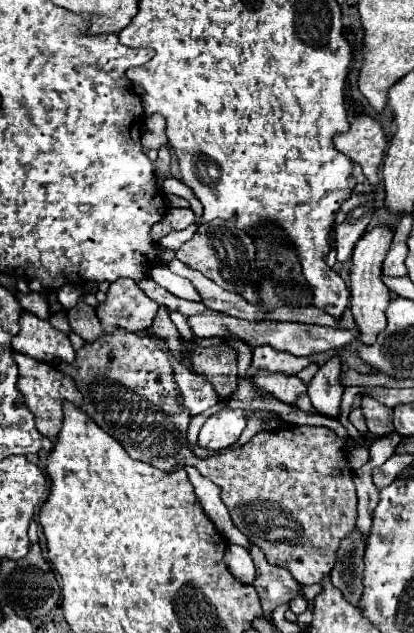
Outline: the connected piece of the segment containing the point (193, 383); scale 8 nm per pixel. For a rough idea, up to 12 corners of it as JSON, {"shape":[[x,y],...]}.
{"shape":[[167,350],[175,366],[181,402],[191,416],[219,402],[213,384],[189,372]]}

